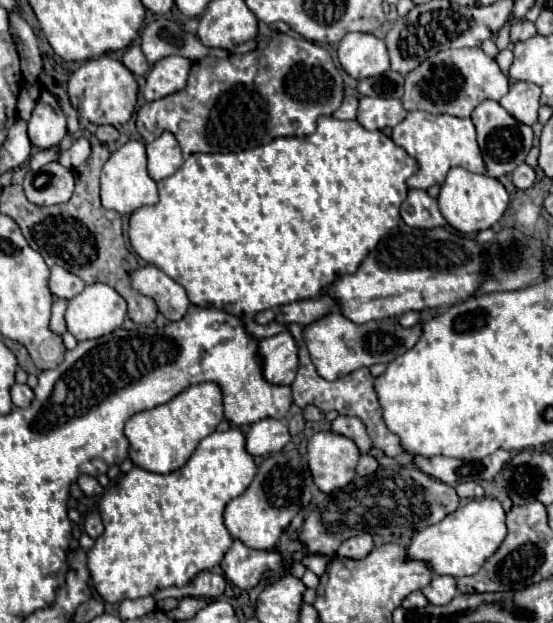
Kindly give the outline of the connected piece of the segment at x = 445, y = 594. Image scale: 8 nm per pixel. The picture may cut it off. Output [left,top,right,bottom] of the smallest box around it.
[423,575,457,605]

